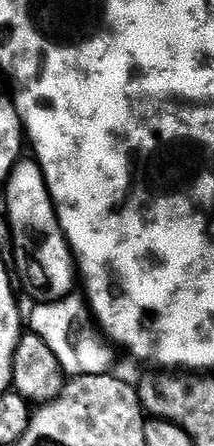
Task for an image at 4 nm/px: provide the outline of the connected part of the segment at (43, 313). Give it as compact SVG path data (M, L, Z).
M82 296L62 297L60 301L45 301L34 306L31 313L30 332L45 341L49 351L57 355L64 374L71 377L111 373L116 350L112 342L101 332L86 300Z

